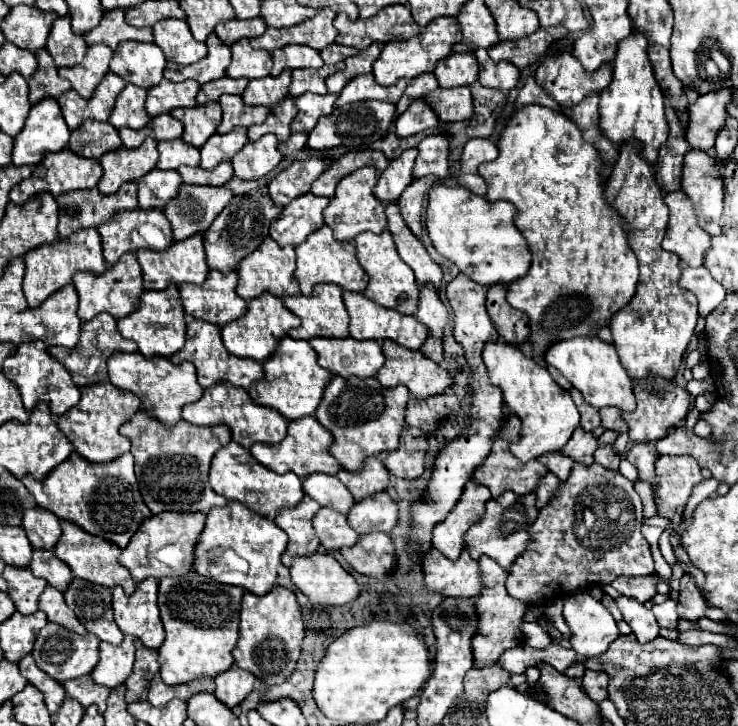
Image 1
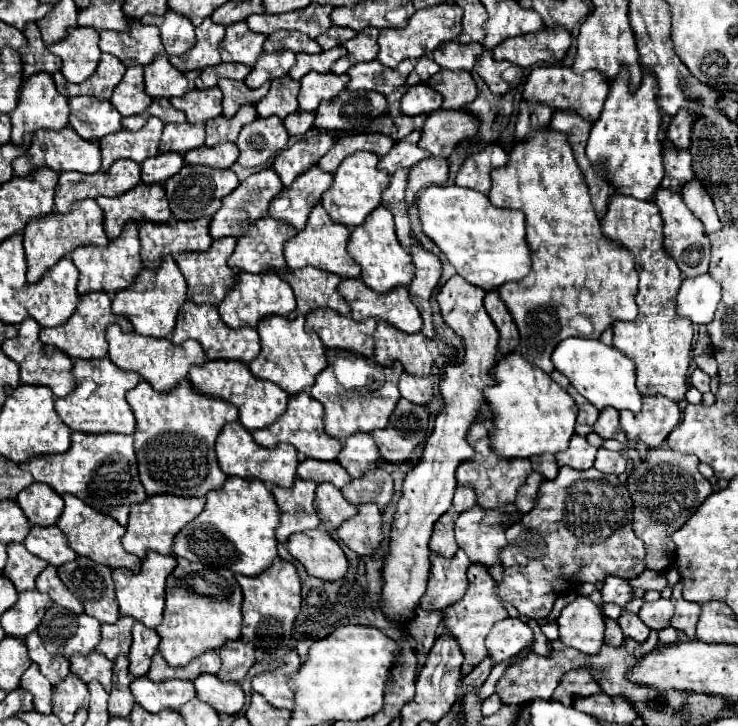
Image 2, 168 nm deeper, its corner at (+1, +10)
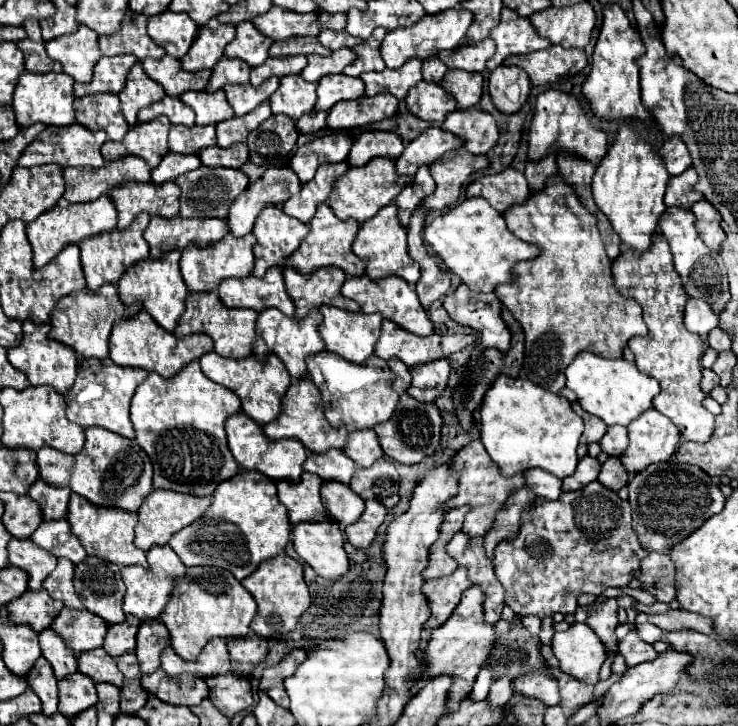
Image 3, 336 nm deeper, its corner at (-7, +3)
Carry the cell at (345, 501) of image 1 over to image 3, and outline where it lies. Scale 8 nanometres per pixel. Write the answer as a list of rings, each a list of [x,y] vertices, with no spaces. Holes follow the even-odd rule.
[[[330,451],[330,455],[308,455],[304,469],[320,475],[324,481],[340,481],[348,485],[358,467],[342,451]]]

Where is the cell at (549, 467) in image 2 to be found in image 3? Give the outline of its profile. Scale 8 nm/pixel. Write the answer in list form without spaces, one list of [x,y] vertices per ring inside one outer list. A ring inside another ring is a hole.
[[[534,467],[534,469],[528,469],[526,473],[526,485],[532,487],[532,491],[538,495],[538,497],[544,497],[544,499],[558,499],[560,493],[562,493],[562,487],[560,487],[560,479],[540,467]]]

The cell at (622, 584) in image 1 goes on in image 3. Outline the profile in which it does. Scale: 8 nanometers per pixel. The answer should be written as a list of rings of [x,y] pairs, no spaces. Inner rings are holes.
[[[606,599],[586,621],[590,621],[590,627],[598,633],[602,643],[606,643],[608,651],[616,651],[618,643],[614,637],[614,629],[618,627],[618,601]]]

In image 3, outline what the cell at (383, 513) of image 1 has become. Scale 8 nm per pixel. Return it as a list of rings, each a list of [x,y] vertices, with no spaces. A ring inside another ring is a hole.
[[[380,459],[378,463],[374,463],[374,467],[368,467],[366,471],[358,469],[354,473],[354,479],[350,481],[350,489],[364,501],[376,499],[386,509],[392,509],[398,503],[398,481],[396,479],[398,479],[396,467],[390,461]]]

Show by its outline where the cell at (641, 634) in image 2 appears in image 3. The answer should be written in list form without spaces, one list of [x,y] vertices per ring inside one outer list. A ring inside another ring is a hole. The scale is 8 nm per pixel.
[[[630,629],[628,631],[628,635],[618,645],[618,653],[624,655],[628,667],[634,667],[634,665],[644,663],[644,661],[652,661],[658,655],[656,649],[650,643],[640,639],[638,629]]]

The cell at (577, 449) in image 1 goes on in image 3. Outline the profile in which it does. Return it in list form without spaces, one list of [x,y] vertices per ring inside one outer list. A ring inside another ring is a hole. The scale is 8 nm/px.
[[[584,455],[578,461],[576,471],[572,475],[568,475],[568,477],[562,479],[562,491],[576,491],[578,487],[584,487],[586,483],[596,481],[598,479],[598,473],[600,473],[598,459],[594,459],[590,455]]]

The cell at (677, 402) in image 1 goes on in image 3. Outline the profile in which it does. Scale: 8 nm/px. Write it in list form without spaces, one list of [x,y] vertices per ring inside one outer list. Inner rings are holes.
[[[650,409],[634,419],[628,431],[630,445],[620,455],[620,461],[630,473],[642,471],[652,463],[668,461],[680,441],[680,429],[656,409]]]

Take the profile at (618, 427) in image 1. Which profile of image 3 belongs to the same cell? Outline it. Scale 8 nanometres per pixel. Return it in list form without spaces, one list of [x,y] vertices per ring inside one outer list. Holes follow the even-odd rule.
[[[620,425],[608,427],[606,435],[600,439],[600,445],[602,445],[604,453],[614,455],[614,457],[624,453],[626,447],[628,447],[628,431],[626,431],[626,427],[620,427]]]

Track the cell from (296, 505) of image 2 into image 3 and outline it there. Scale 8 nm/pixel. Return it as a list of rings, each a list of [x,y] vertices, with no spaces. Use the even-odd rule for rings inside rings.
[[[302,473],[300,483],[278,483],[278,499],[288,509],[290,525],[324,521],[326,509],[320,501],[322,479],[314,473]]]

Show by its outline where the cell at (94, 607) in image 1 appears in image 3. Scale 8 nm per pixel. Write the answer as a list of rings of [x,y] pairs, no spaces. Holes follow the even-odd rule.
[[[86,557],[76,565],[74,587],[84,607],[100,615],[108,625],[122,623],[126,619],[122,611],[124,583],[120,579],[120,569],[114,563]]]

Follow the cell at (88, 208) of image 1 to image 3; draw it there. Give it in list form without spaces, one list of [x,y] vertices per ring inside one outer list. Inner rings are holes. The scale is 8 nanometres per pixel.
[[[126,155],[126,159],[106,163],[106,167],[100,167],[98,171],[90,171],[88,167],[68,167],[64,169],[64,179],[64,199],[68,203],[88,203],[108,195],[114,187],[126,181],[150,181],[150,169],[142,159]]]

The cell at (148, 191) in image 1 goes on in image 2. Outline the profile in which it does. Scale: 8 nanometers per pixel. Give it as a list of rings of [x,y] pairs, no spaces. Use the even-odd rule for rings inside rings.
[[[164,152],[152,158],[146,158],[142,162],[142,182],[144,184],[154,184],[154,182],[164,182],[170,176],[174,176],[180,168],[184,166],[184,156],[176,152]]]

